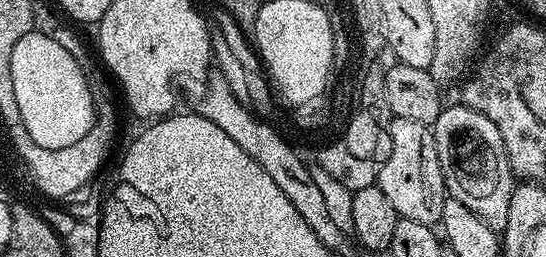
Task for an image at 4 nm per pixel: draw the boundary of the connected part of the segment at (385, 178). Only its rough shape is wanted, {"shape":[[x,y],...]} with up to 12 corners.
{"shape":[[392,118],[378,179],[401,218],[435,227],[446,191],[432,127]]}

